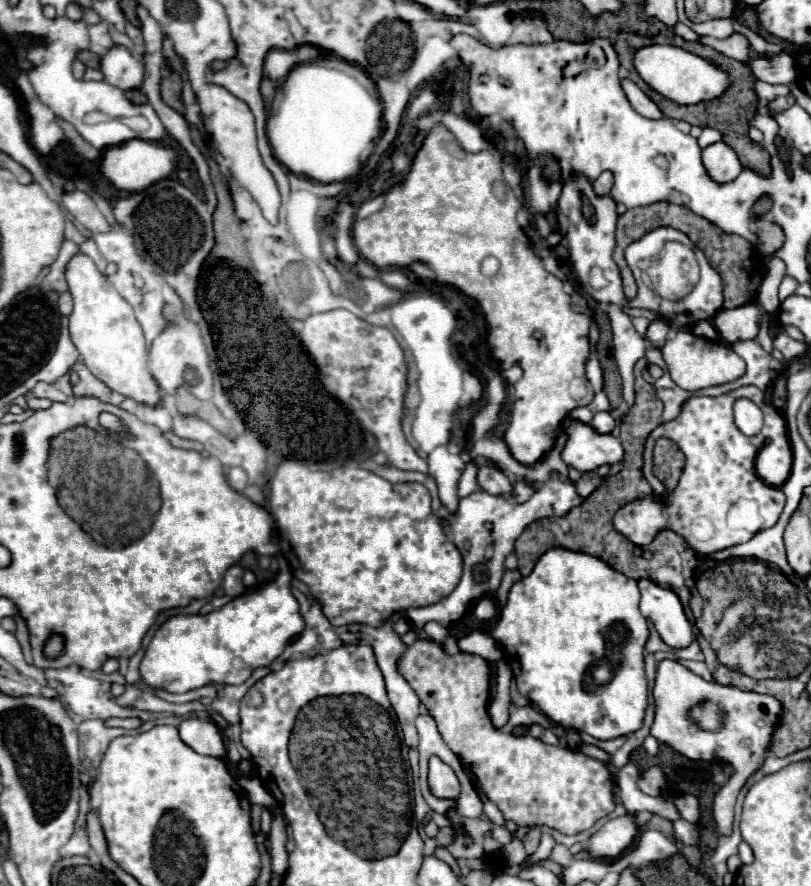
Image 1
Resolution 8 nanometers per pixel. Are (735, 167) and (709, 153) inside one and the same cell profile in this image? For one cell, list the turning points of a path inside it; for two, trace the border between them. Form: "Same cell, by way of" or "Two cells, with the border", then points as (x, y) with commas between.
Same cell, by way of (721, 163)

